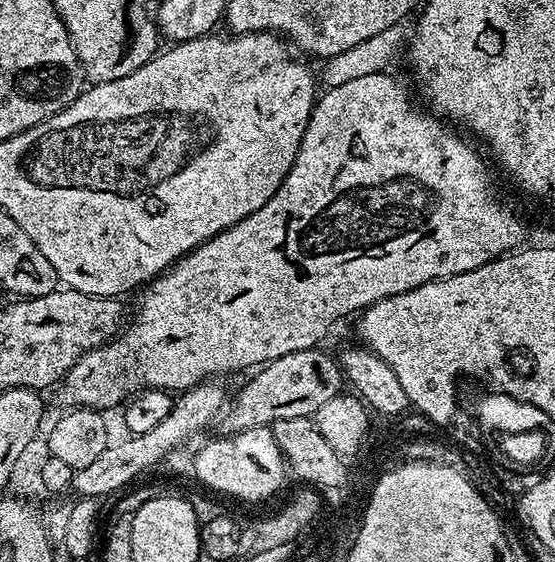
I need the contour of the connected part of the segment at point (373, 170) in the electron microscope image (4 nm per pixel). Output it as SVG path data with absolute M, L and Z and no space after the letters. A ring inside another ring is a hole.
M385 71L370 73L367 77L355 77L355 81L347 81L347 85L330 87L320 92L301 138L299 153L287 177L267 201L267 205L263 205L263 209L255 209L255 213L243 217L243 221L223 229L205 243L200 243L194 251L187 252L182 259L177 260L165 274L158 275L145 284L136 296L137 312L134 313L133 320L131 315L120 334L102 347L91 349L86 355L79 357L79 361L75 361L73 368L65 374L63 388L65 387L65 395L70 399L70 404L94 409L120 408L130 397L146 389L166 393L190 391L192 387L225 377L221 375L229 375L232 371L248 372L273 359L287 357L287 353L314 350L336 319L345 319L353 314L356 316L375 301L383 301L383 297L407 293L424 283L479 269L479 265L488 263L491 257L504 255L526 242L525 227L521 224L520 217L507 204L500 203L489 188L490 164L481 160L482 152L477 152L468 138L460 139L456 135L458 132L442 122L438 116L424 110L412 111L409 108L408 89L389 74Z

